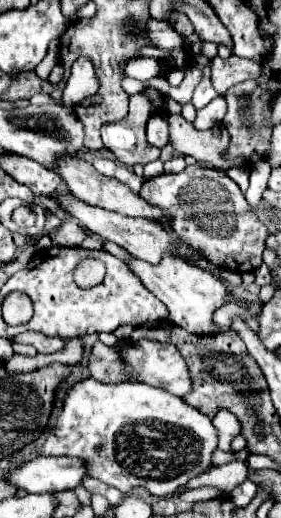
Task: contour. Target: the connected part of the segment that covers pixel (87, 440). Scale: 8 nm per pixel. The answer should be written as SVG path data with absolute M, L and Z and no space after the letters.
M86 378L66 394L64 408L56 426L50 430L46 444L42 446L42 454L84 458L92 478L118 488L122 494L128 494L134 488L146 488L150 496L164 496L184 486L192 476L206 472L212 466L212 454L216 448L218 430L214 428L212 420L186 404L182 398L144 382L102 384L94 378Z

